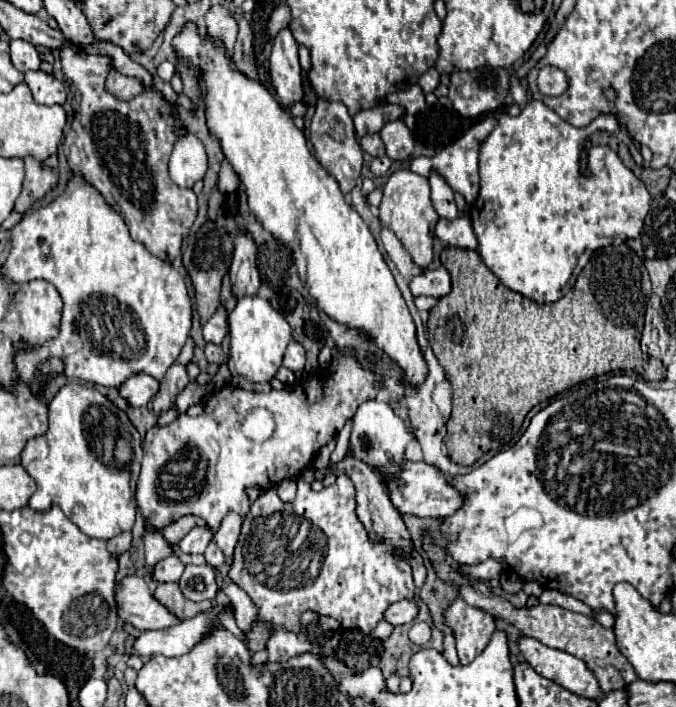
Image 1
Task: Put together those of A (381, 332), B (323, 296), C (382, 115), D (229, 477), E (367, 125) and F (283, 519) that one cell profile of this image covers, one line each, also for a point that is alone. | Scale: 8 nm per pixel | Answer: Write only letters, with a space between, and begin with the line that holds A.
A B
C E
D
F

